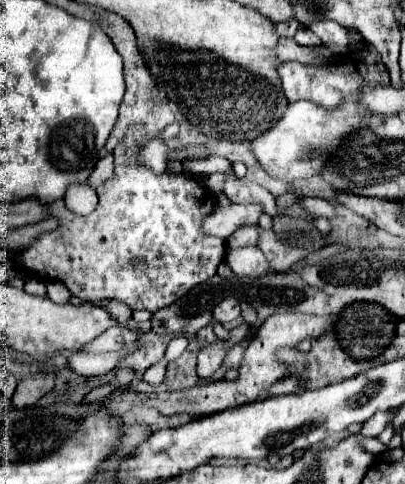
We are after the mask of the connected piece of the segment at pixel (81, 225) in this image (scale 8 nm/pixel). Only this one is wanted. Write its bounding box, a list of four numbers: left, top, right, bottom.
[17,125,227,313]

